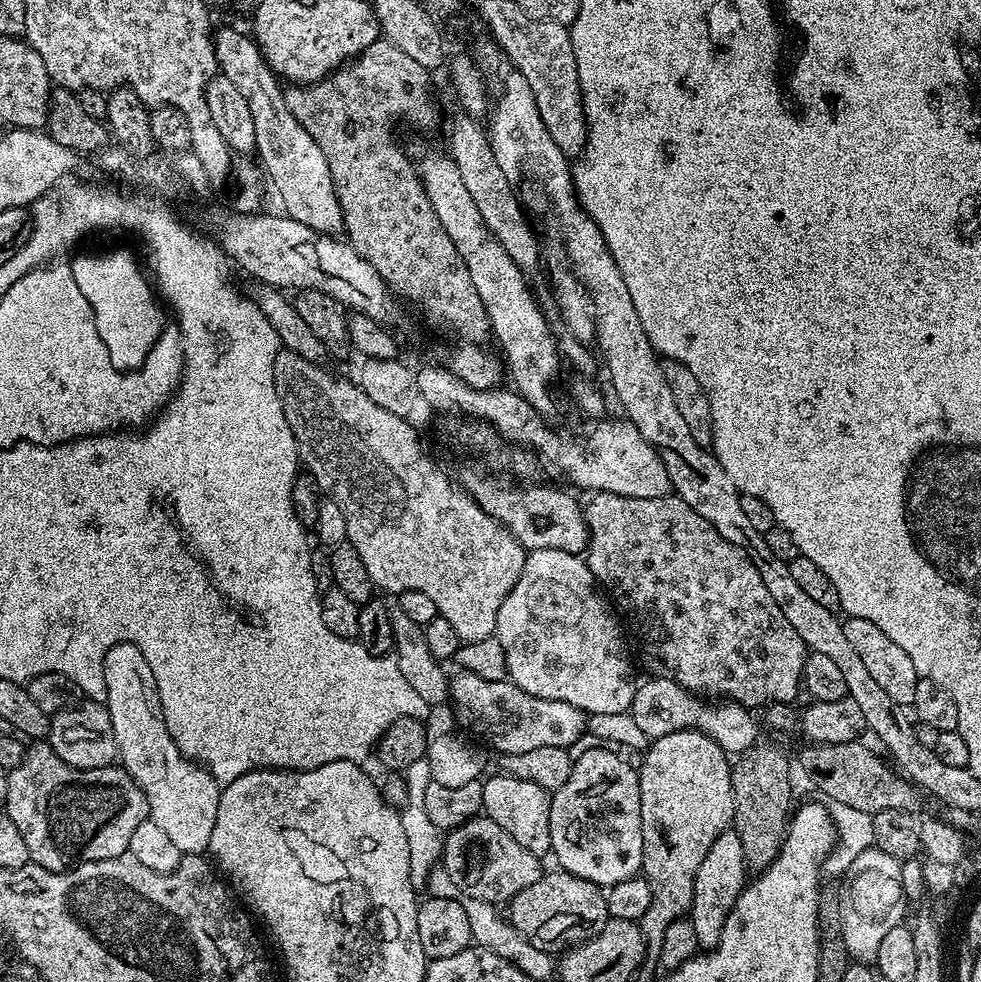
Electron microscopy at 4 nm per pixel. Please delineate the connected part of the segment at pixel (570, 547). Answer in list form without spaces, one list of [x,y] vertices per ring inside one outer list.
[[[472,468],[465,470],[462,487],[474,497],[478,506],[482,506],[482,510],[486,510],[486,514],[490,514],[502,527],[510,530],[510,534],[514,534],[514,538],[528,552],[564,550],[580,554],[587,549],[588,527],[584,521],[584,509],[581,501],[578,502],[571,496],[571,491],[563,492],[560,488],[499,488],[490,477],[483,476]]]

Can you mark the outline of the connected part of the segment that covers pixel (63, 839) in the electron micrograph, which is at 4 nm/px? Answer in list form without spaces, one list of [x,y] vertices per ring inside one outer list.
[[[47,742],[33,743],[25,751],[21,764],[9,771],[6,800],[2,808],[10,822],[14,822],[22,833],[29,861],[51,872],[69,872],[80,864],[118,858],[128,851],[134,830],[149,819],[148,796],[124,767],[111,763],[94,770],[75,768],[62,762],[62,758],[54,754],[52,745]]]

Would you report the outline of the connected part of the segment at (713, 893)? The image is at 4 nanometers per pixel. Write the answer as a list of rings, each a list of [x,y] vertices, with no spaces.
[[[734,830],[718,834],[714,838],[714,846],[706,854],[702,866],[698,866],[698,874],[694,874],[694,898],[690,919],[694,926],[694,934],[698,934],[701,949],[710,950],[722,938],[722,930],[726,926],[726,918],[738,902],[738,894],[746,883],[746,865],[742,854],[742,842]]]

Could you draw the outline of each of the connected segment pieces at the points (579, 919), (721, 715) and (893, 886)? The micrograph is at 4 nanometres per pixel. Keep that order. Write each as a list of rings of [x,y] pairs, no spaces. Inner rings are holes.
[[[563,870],[555,871],[540,876],[534,886],[518,890],[506,908],[506,915],[512,925],[535,948],[549,954],[555,953],[555,948],[567,949],[573,942],[600,932],[610,919],[608,898],[601,885],[586,882],[586,878],[578,878]]]
[[[654,676],[644,683],[641,681],[636,687],[629,712],[638,730],[646,734],[650,740],[665,737],[666,734],[691,730],[706,734],[722,746],[726,753],[739,754],[759,739],[758,726],[752,718],[753,713],[745,706],[729,700],[715,702],[701,698],[671,679]]]
[[[875,846],[868,848],[843,873],[842,895],[840,897],[840,921],[842,938],[846,938],[848,955],[856,962],[875,961],[878,946],[883,936],[894,926],[905,923],[904,904],[906,897],[902,890],[901,861],[895,860]]]

